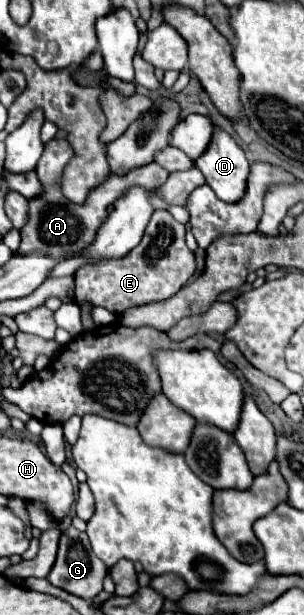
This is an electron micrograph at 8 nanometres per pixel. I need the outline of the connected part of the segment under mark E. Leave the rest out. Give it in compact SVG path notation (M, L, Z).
M156 210L146 226L142 242L132 248L124 258L118 260L100 260L94 264L84 264L78 268L74 280L74 300L78 306L102 306L108 312L120 316L124 310L146 304L166 300L176 294L196 272L196 262L192 250L184 242L184 224L176 222L168 210Z

